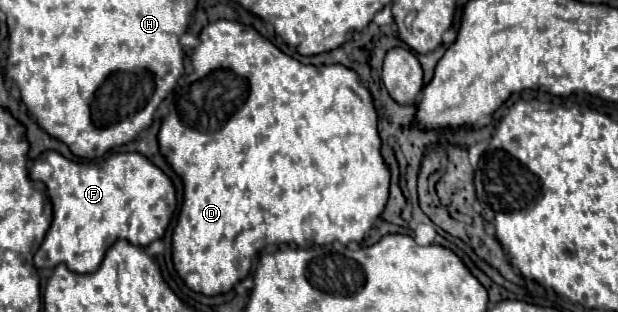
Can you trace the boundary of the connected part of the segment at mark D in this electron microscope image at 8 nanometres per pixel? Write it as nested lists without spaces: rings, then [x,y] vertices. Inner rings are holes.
[[[214,21],[206,25],[200,33],[200,45],[192,53],[192,65],[194,73],[184,75],[178,81],[178,87],[168,95],[168,115],[162,121],[158,143],[160,151],[172,165],[172,169],[182,177],[184,181],[184,203],[178,215],[178,225],[174,229],[172,237],[172,261],[178,271],[178,275],[184,279],[184,283],[200,291],[204,295],[218,295],[228,293],[238,281],[242,281],[252,267],[252,257],[258,255],[258,251],[264,245],[280,245],[280,243],[294,243],[298,247],[310,247],[310,245],[326,245],[332,241],[340,243],[362,243],[374,221],[380,217],[380,213],[386,207],[388,195],[390,195],[390,169],[386,161],[382,159],[382,139],[378,135],[378,113],[374,109],[372,95],[368,87],[362,85],[360,77],[354,69],[348,69],[344,65],[304,65],[298,59],[282,53],[274,43],[270,43],[266,37],[262,37],[254,27],[238,23],[238,21]]]

